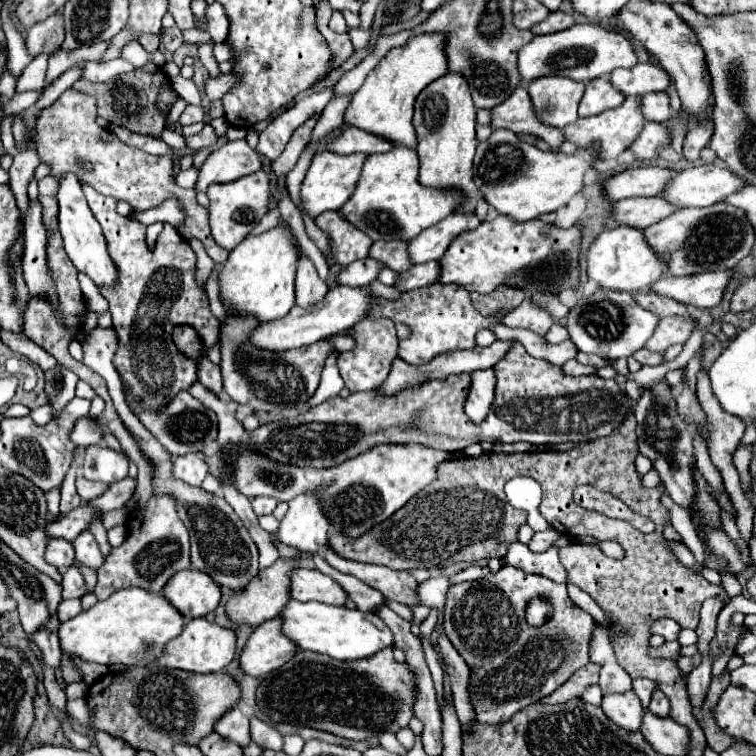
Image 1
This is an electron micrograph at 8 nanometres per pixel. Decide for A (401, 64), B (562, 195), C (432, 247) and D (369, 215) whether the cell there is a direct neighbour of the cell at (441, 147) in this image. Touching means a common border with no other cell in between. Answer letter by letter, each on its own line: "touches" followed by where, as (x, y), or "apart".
A: touches (414, 103)
B: touches (473, 170)
C: touches (465, 211)
D: touches (435, 186)

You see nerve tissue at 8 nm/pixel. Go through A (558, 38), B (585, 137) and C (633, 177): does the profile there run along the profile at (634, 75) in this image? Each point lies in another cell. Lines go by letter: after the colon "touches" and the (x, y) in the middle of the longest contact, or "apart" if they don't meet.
A: touches (622, 67)
B: touches (634, 94)
C: apart

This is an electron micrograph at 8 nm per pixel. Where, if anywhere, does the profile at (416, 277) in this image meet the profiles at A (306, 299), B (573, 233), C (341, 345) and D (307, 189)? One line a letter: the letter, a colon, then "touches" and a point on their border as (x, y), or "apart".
A: apart
B: touches (440, 270)
C: apart
D: apart

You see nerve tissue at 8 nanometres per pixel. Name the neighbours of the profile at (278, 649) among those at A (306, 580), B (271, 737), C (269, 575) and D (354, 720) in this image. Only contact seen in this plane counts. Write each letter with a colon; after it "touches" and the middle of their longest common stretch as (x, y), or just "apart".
A: apart
B: apart
C: touches (266, 620)
D: touches (283, 664)

